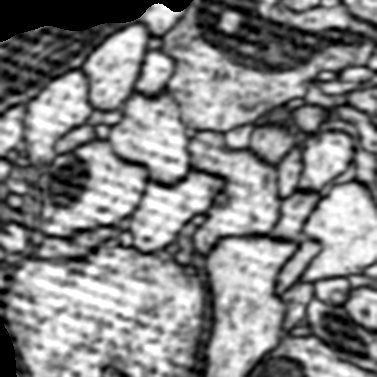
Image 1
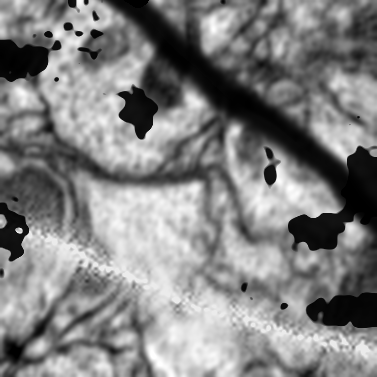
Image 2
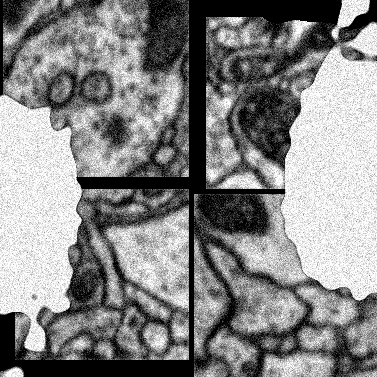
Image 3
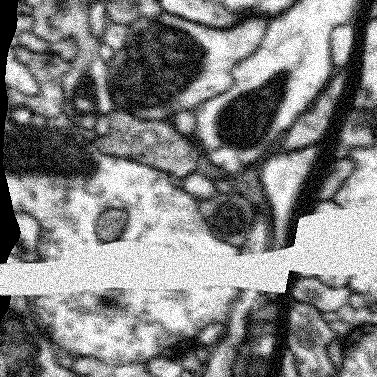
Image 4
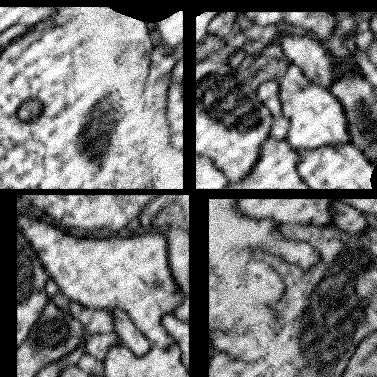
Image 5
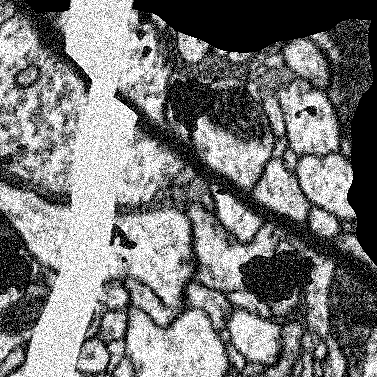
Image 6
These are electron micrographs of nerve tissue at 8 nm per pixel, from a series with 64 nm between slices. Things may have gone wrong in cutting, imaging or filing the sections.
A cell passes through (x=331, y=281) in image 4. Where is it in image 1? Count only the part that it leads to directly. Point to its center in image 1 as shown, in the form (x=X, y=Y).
(x=335, y=290)

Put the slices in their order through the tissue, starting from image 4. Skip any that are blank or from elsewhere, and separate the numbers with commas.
4, 3, 2, 5, 6, 1

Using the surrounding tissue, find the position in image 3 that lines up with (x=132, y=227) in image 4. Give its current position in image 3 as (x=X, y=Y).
(x=99, y=115)

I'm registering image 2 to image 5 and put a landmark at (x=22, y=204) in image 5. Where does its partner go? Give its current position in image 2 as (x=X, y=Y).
(x=57, y=140)

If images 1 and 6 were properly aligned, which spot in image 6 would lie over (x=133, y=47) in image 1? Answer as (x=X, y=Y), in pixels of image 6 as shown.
(x=338, y=196)

